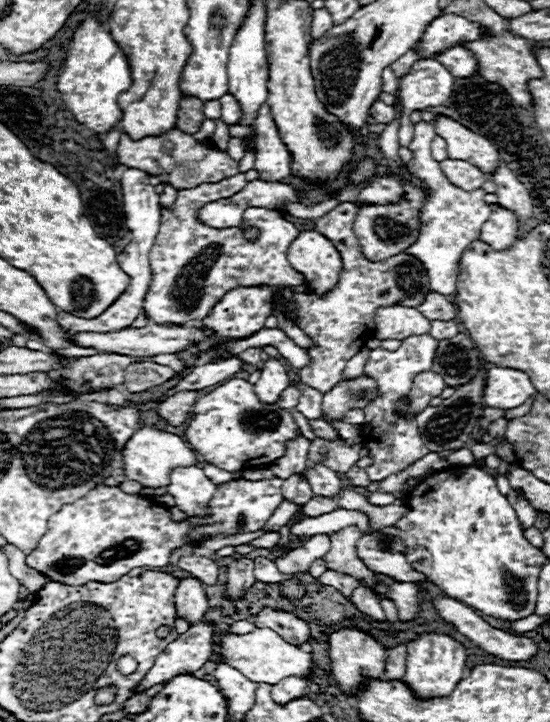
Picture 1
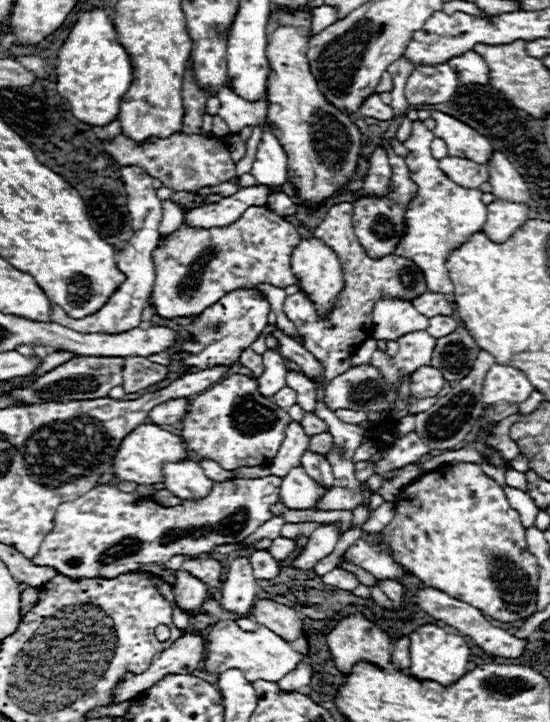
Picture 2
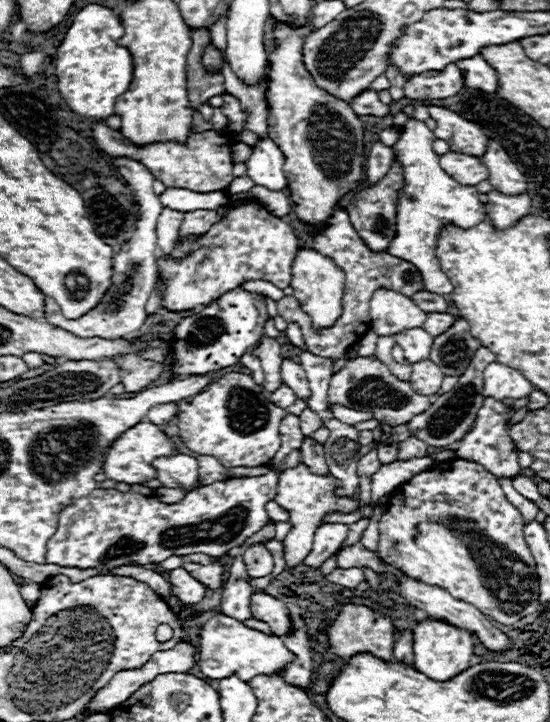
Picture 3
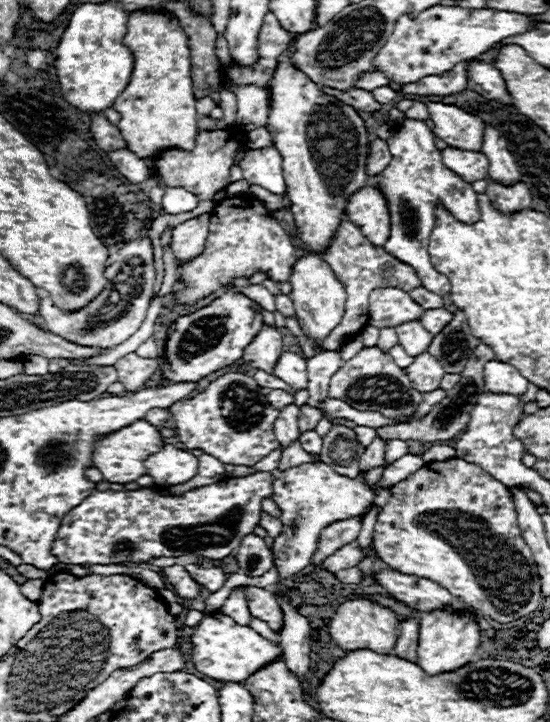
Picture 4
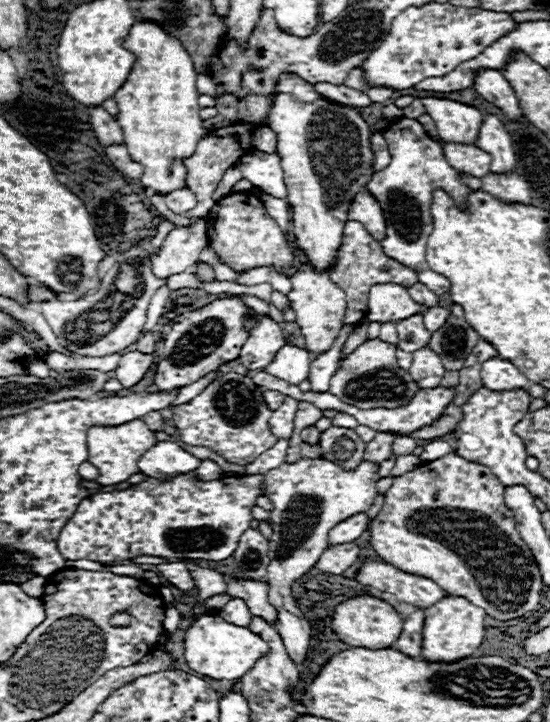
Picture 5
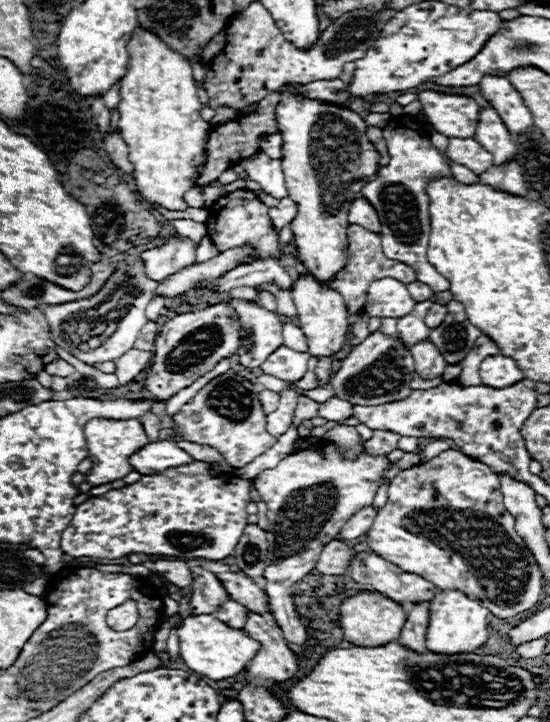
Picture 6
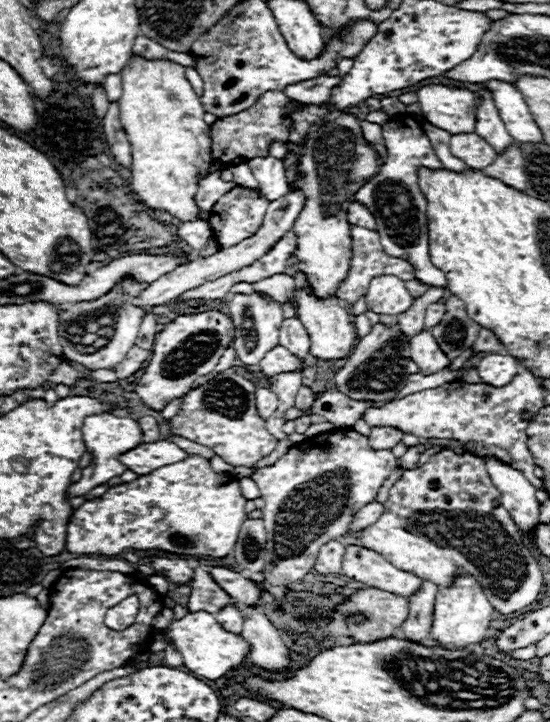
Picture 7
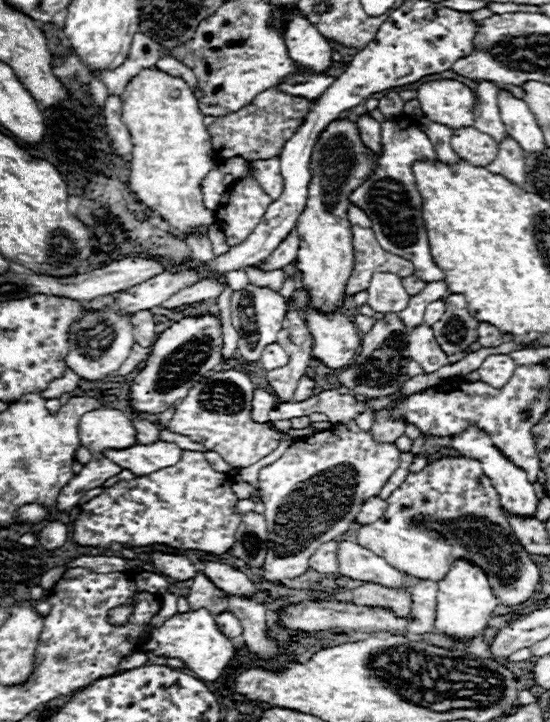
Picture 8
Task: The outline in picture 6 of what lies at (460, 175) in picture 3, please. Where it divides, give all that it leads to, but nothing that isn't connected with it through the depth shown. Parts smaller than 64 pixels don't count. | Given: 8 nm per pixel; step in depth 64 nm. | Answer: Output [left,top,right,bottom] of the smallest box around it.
[446,138,492,174]

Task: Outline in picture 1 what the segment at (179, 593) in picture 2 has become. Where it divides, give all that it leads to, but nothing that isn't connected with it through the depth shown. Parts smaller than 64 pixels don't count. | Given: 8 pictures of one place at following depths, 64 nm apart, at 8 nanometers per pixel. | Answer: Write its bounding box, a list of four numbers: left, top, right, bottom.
[176,578,208,624]

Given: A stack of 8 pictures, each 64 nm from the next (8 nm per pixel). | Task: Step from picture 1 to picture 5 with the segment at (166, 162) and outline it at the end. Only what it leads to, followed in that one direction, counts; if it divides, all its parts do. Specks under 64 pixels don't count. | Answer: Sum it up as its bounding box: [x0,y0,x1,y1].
[90,106,258,218]

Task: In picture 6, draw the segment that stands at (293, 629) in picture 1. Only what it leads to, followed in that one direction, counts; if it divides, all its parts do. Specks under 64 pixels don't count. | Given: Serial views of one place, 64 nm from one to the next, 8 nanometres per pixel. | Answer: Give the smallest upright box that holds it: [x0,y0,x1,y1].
[218,572,270,614]

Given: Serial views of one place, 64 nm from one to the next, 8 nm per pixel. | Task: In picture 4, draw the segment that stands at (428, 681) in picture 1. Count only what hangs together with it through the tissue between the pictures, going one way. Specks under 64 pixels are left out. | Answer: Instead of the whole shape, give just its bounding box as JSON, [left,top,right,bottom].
[418,612,480,676]

